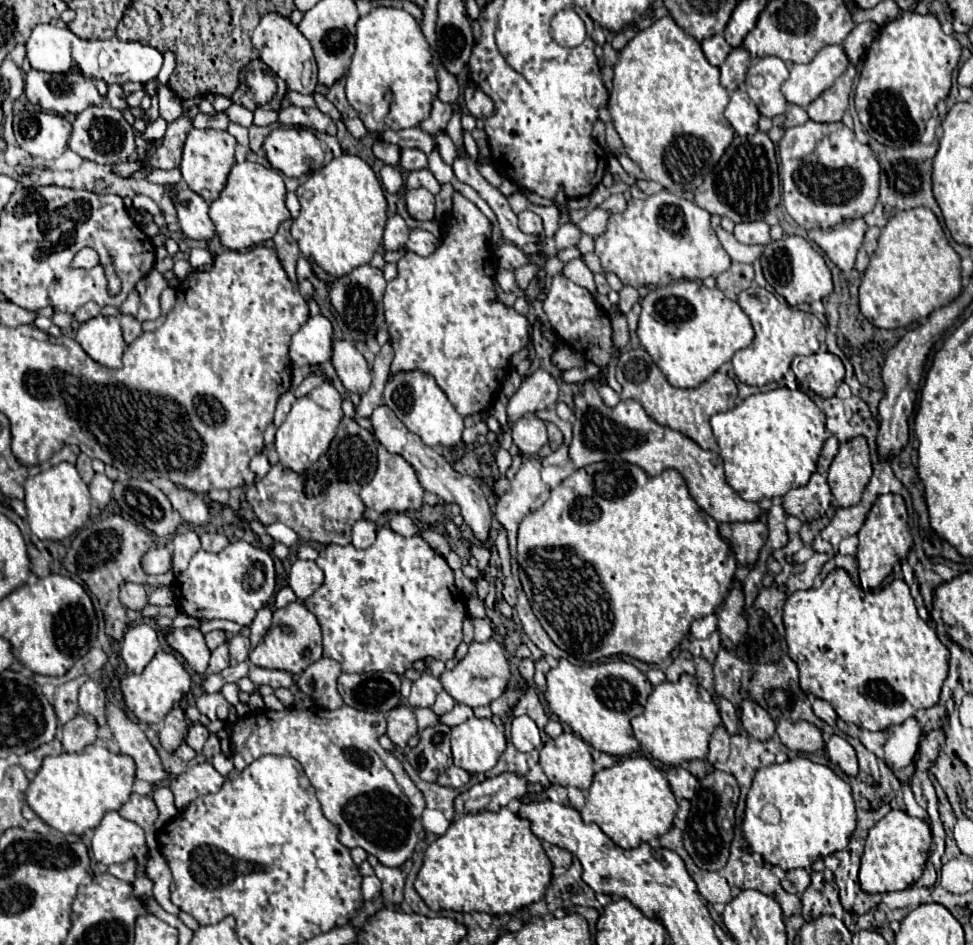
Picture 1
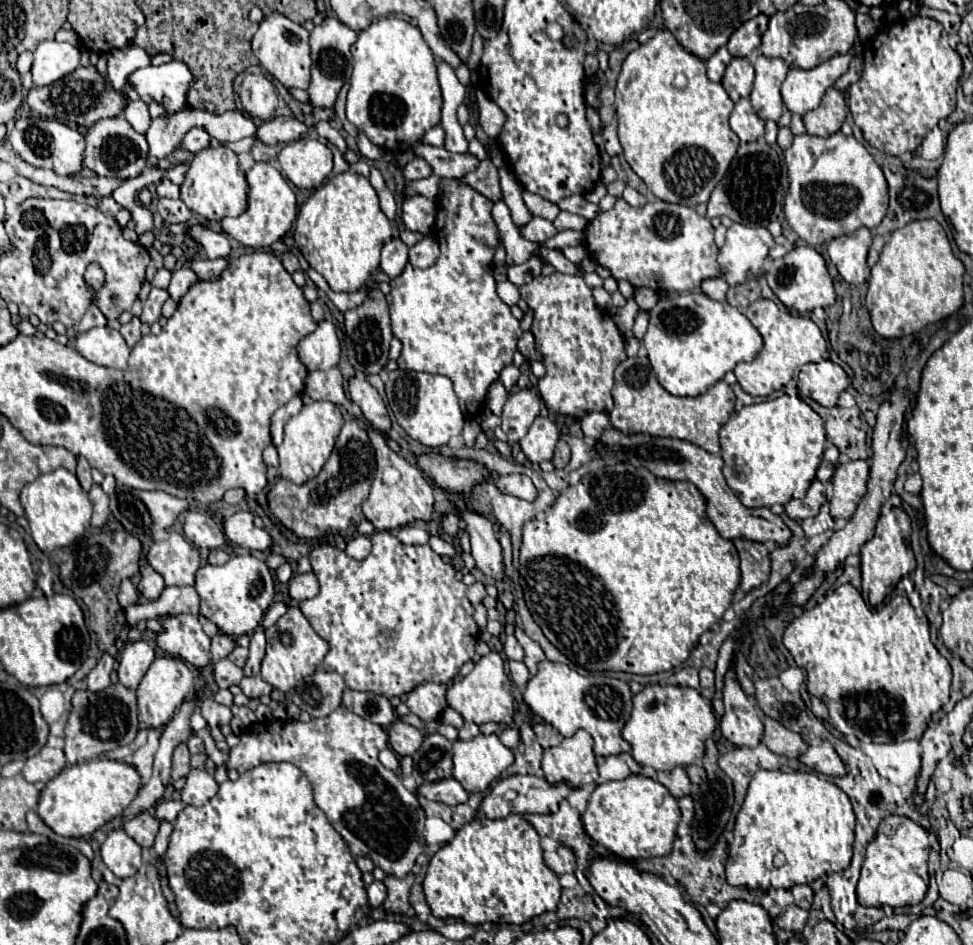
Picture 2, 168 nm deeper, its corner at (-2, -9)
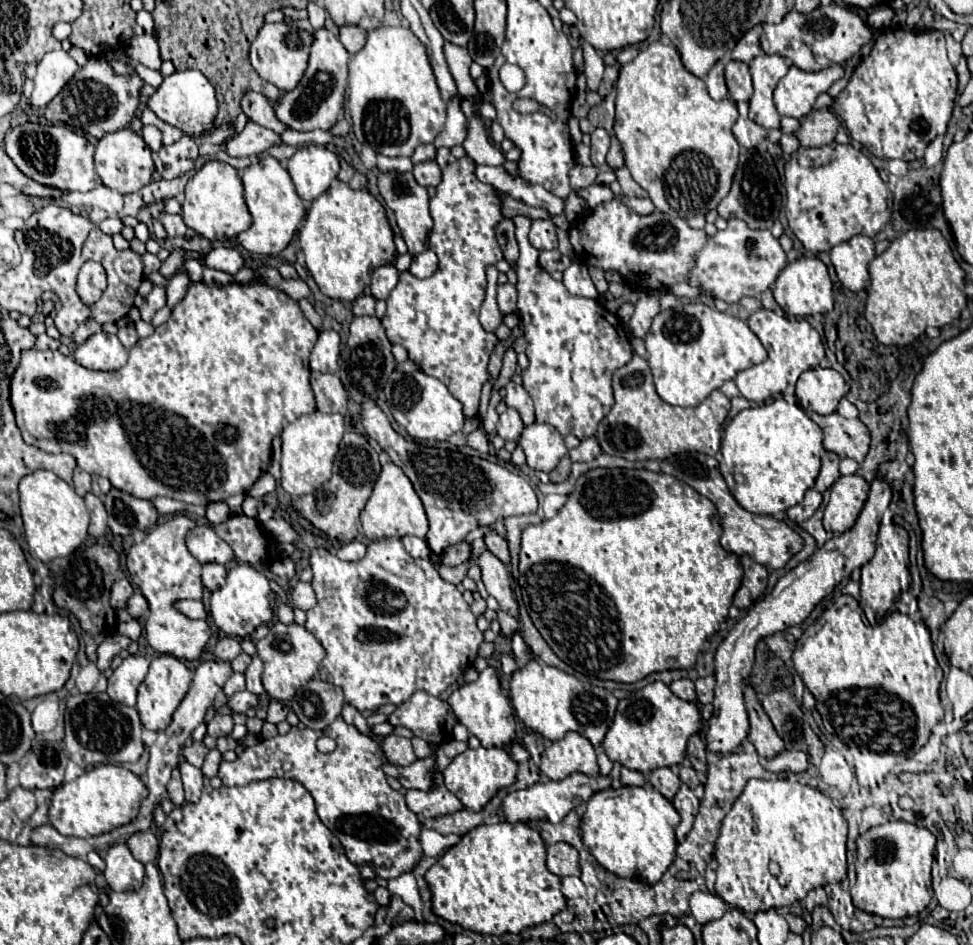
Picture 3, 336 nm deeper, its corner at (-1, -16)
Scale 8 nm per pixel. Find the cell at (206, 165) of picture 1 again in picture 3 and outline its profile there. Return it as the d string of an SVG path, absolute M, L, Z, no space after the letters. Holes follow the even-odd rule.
M207 162L187 184L185 202L183 202L183 220L185 224L201 234L203 238L215 242L225 242L235 238L239 232L251 226L251 214L243 198L243 184L237 176L237 170L225 162Z

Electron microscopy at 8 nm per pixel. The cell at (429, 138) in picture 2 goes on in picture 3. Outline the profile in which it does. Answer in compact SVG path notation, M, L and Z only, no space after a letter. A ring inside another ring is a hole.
M453 96L453 100L449 100L449 104L447 104L445 128L435 138L433 146L435 148L441 148L441 146L451 148L461 145L461 142L465 140L465 126L467 126L467 123L468 120L465 118L465 114L461 112L461 96Z

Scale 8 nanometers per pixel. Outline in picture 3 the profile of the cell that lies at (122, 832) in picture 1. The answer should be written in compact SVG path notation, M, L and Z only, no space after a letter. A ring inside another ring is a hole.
M113 844L107 850L105 856L107 868L103 870L103 876L111 890L125 892L125 890L137 890L143 882L143 864L133 858L127 844Z

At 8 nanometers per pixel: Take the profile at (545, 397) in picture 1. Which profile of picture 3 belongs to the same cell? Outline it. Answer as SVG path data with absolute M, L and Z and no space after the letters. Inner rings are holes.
M507 408L503 414L499 414L497 434L503 440L519 440L521 432L523 432L523 422L521 422L521 416L515 408Z

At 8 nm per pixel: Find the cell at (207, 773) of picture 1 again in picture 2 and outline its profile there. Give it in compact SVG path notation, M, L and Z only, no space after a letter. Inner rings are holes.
M190 769L186 785L180 793L180 801L184 805L200 807L206 805L216 793L218 793L218 783L210 773L206 773L204 769Z

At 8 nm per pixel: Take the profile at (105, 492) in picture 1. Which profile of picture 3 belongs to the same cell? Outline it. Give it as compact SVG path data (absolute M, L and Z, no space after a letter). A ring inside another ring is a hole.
M87 494L85 496L85 504L87 504L87 510L91 514L91 524L89 524L89 534L99 538L105 534L107 530L107 512L105 512L105 506L103 502L93 496L93 494Z

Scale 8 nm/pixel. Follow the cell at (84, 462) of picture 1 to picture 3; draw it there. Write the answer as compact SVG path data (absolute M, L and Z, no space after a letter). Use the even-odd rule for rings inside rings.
M77 468L73 472L73 486L75 486L75 492L79 496L85 496L87 492L91 492L91 474L87 474L85 470Z

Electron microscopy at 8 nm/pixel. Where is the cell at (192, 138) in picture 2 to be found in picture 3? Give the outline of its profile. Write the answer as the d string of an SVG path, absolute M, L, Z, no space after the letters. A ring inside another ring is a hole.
M183 136L181 140L177 140L169 146L161 146L159 152L155 154L157 172L165 180L173 180L173 178L187 174L189 170L193 170L195 160L199 156L197 148L199 146L189 136Z

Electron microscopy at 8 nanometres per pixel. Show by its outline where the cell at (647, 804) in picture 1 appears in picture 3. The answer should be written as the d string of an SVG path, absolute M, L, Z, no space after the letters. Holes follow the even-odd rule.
M623 786L623 788L607 788L591 796L587 802L587 812L581 818L581 838L585 848L591 852L591 856L609 872L621 876L621 878L633 878L633 880L645 880L649 884L655 884L661 880L665 870L675 860L675 828L679 824L679 814L673 808L669 800L665 800L657 790L645 790L635 786Z

